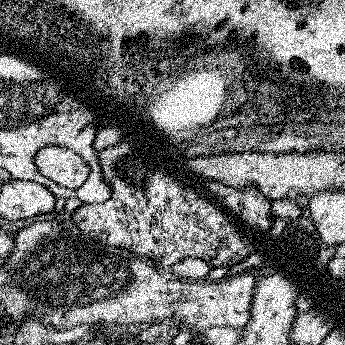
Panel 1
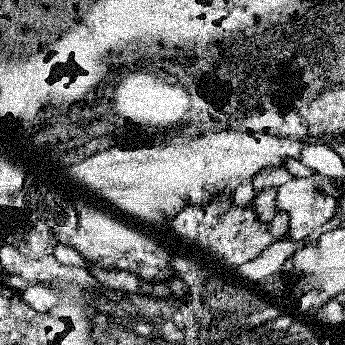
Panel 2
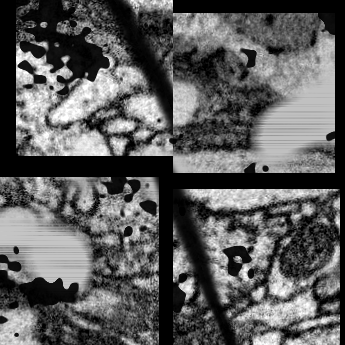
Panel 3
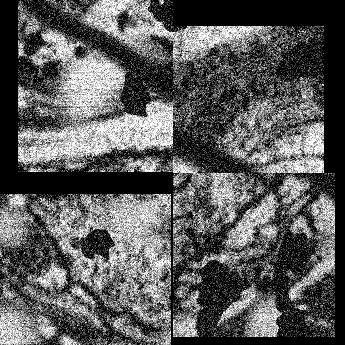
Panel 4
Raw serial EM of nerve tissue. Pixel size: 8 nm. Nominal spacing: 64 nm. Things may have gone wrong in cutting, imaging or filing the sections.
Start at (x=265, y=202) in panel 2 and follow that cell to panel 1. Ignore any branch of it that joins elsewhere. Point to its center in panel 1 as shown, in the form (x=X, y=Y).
(x=109, y=136)

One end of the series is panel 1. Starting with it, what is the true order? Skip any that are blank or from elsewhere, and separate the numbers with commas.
1, 3, 2, 4

